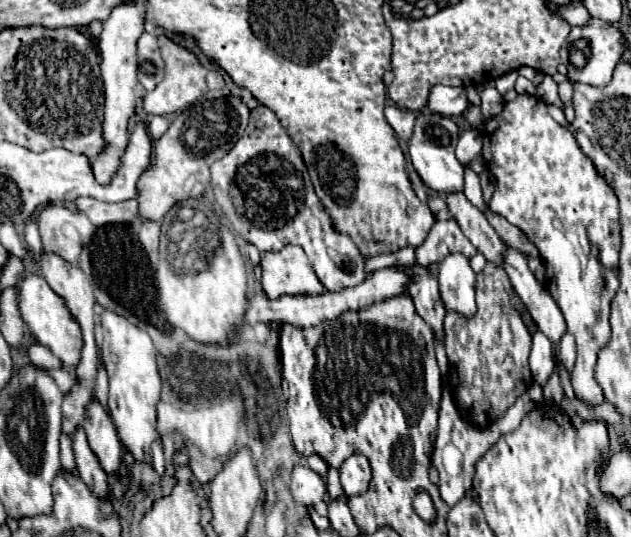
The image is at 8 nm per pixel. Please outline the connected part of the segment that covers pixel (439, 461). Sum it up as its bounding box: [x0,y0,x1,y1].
[431,386,535,506]

